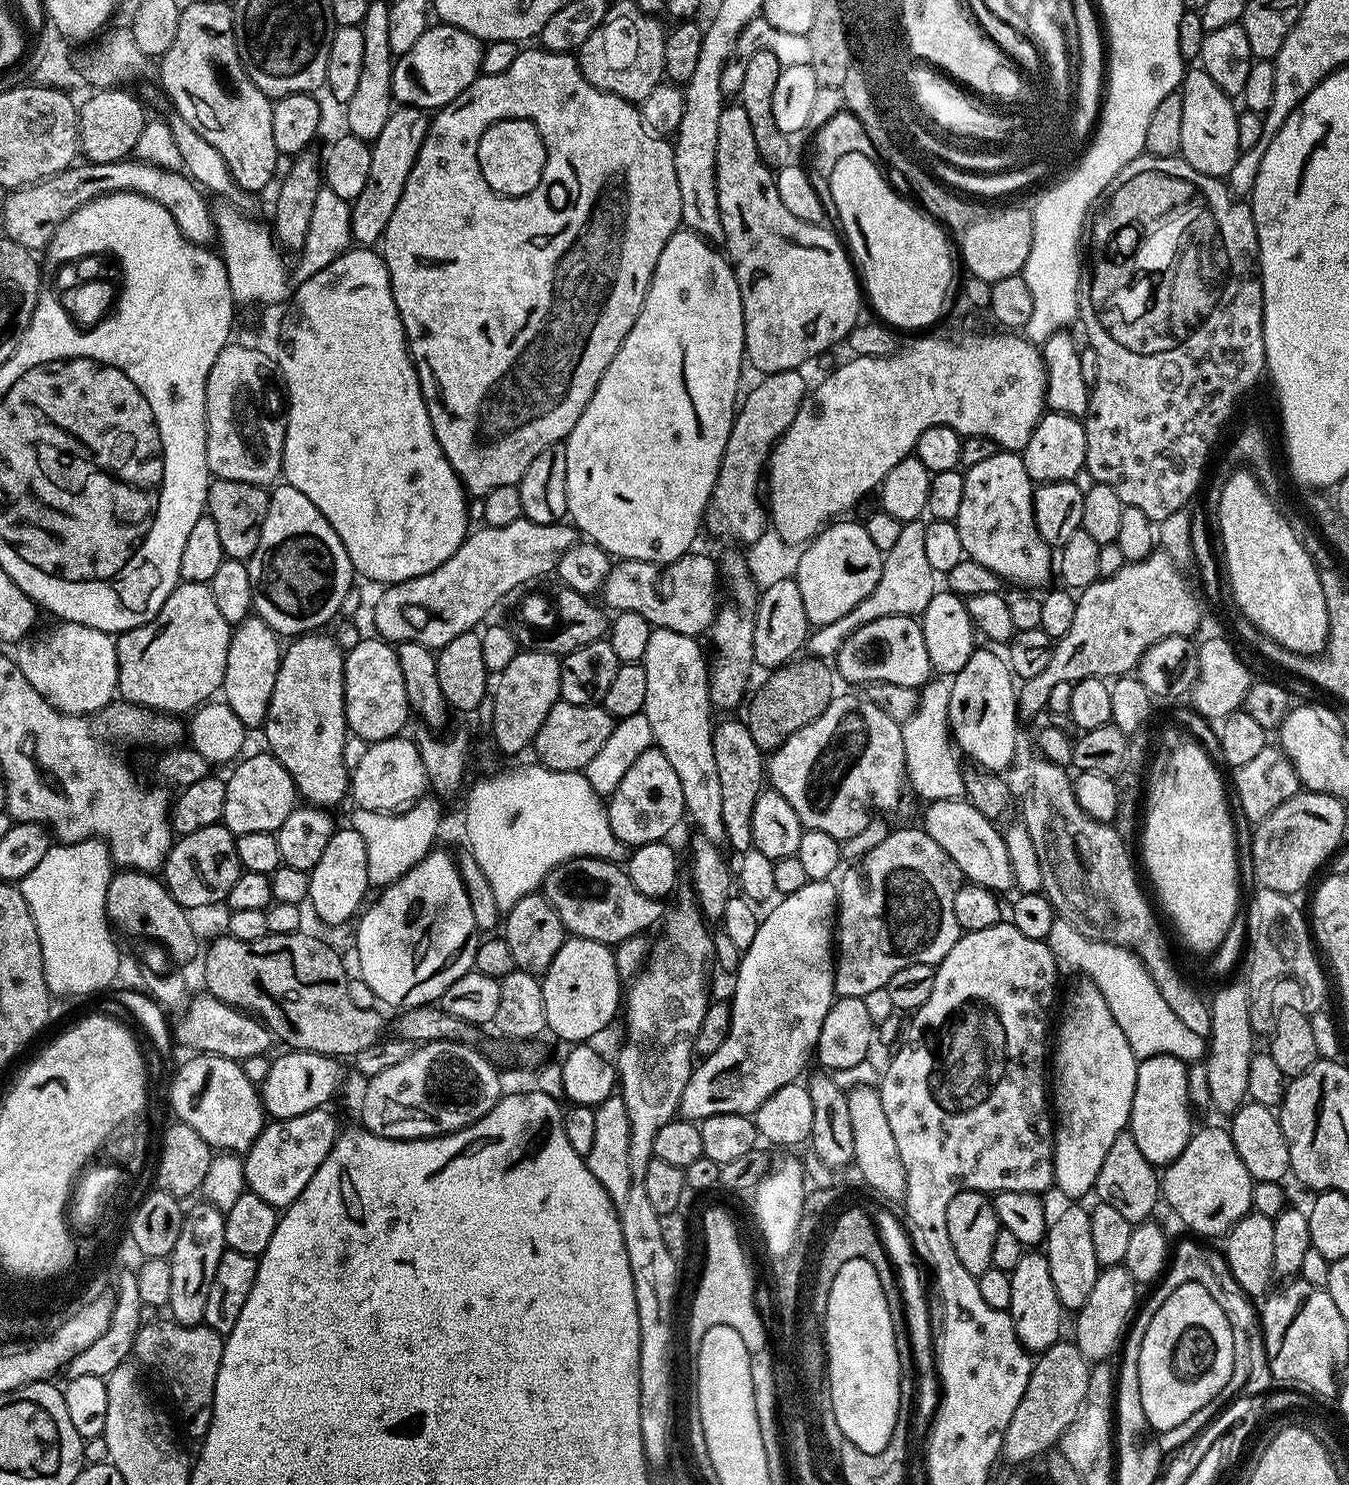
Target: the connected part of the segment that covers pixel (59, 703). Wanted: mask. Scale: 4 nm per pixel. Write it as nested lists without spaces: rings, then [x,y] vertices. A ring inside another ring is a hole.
[[[63,621],[49,634],[31,633],[15,645],[14,659],[26,680],[51,705],[68,715],[93,715],[113,703],[118,692],[115,639],[81,623]]]

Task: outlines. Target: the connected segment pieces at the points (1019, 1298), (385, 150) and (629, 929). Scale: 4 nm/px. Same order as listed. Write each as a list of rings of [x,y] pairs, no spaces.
[[[1028,1250],[1018,1262],[1018,1266],[1010,1273],[1010,1306],[1008,1315],[1014,1322],[1014,1330],[1029,1353],[1039,1354],[1054,1346],[1061,1339],[1060,1315],[1062,1309],[1058,1302],[1058,1294],[1054,1290],[1054,1282],[1050,1278],[1050,1266],[1043,1251]]]
[[[400,106],[389,114],[386,126],[382,126],[382,134],[371,141],[370,174],[362,194],[358,194],[358,198],[350,204],[352,240],[357,245],[376,246],[381,243],[386,226],[398,207],[398,198],[402,198],[406,178],[418,158],[418,150],[426,138],[429,123],[430,116],[425,109]]]
[[[579,856],[550,870],[543,882],[542,894],[550,906],[558,910],[565,933],[609,946],[647,933],[647,928],[655,929],[666,915],[664,900],[642,894],[642,890],[630,882],[627,871],[619,863],[599,860],[597,856]]]

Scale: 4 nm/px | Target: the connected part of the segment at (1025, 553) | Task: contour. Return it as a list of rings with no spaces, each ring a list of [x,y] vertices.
[[[996,451],[986,462],[964,472],[966,490],[962,490],[962,507],[954,521],[964,547],[964,555],[982,562],[1005,581],[1013,580],[1024,590],[1036,590],[1054,576],[1054,552],[1038,534],[1034,522],[1032,494],[1034,482],[1026,474],[1023,455]]]

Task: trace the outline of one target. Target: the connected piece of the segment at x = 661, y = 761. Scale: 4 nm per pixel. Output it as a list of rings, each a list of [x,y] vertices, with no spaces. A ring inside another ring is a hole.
[[[653,746],[647,748],[626,770],[622,782],[607,797],[608,821],[610,830],[614,830],[614,838],[632,848],[640,848],[644,844],[653,844],[659,840],[667,841],[668,835],[685,819],[684,799],[682,798],[682,782],[678,782],[678,774],[666,754]]]

